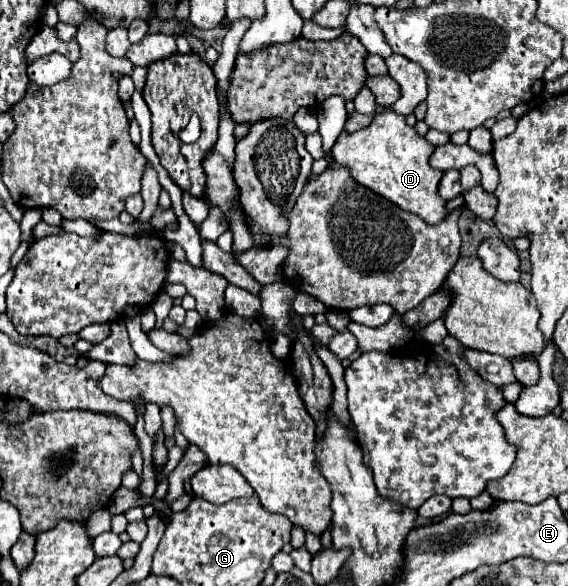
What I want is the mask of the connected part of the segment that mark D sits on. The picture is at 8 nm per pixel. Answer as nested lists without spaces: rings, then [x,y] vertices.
[[[391,108],[377,112],[367,128],[351,134],[341,132],[331,148],[331,154],[337,166],[349,168],[349,174],[355,182],[391,200],[405,212],[411,212],[431,224],[437,224],[447,216],[445,200],[437,194],[437,184],[443,174],[429,166],[433,146],[411,126],[407,126],[405,118],[395,114]]]

